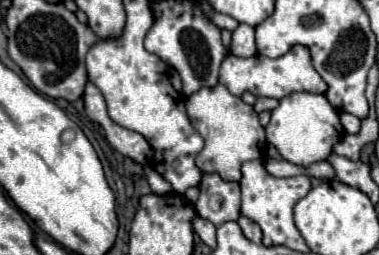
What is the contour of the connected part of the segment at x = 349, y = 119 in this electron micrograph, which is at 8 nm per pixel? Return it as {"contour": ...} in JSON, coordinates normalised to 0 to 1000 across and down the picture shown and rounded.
{"contour":[[[900,447],[900,494],[910,502],[916,525],[942,525],[953,502],[953,471],[931,447]]]}

